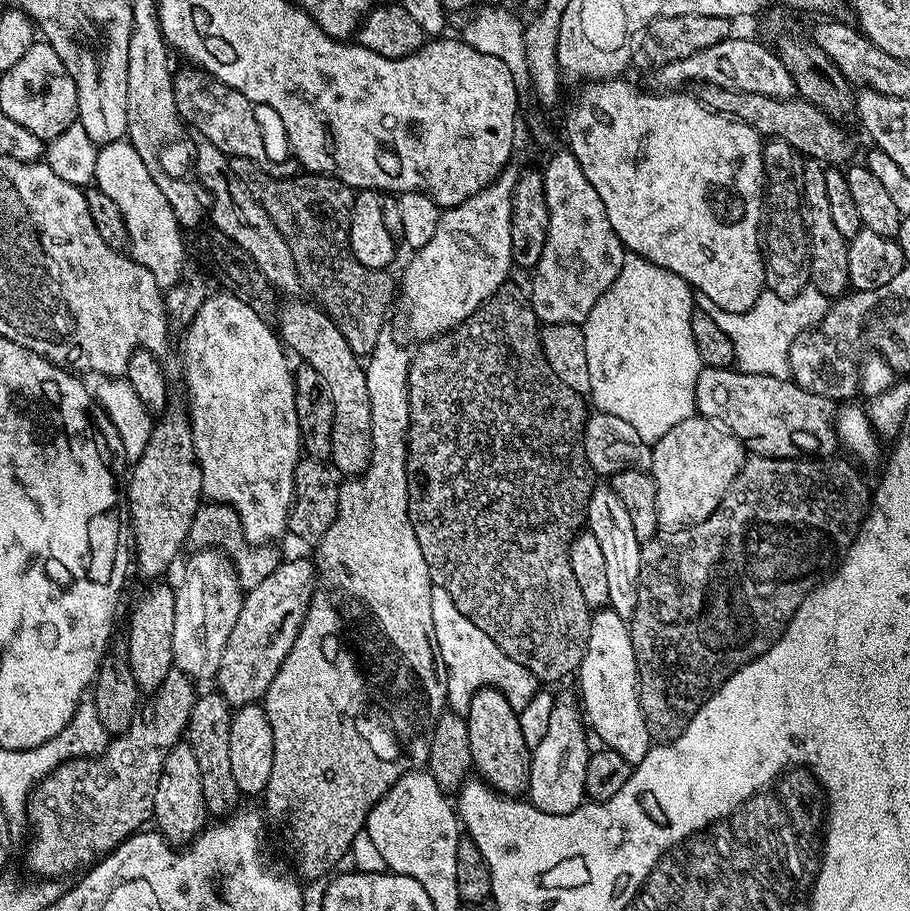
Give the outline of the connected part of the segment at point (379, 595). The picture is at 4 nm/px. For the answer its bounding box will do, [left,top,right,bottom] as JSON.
[262,330,448,881]

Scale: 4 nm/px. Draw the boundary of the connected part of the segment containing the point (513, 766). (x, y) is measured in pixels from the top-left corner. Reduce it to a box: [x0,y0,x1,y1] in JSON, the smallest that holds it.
[466,688,532,798]

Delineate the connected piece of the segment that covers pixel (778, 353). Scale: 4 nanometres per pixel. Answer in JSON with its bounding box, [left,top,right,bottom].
[706,286,829,380]

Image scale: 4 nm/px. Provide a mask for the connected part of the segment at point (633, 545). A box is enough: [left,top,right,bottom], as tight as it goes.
[586,487,642,621]

